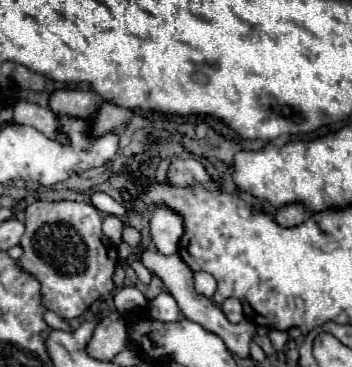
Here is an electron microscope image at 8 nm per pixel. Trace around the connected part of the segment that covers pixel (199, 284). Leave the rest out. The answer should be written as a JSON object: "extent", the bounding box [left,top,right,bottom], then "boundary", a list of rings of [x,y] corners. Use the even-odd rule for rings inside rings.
{"extent":[194,273,216,297],"boundary":[[[194,273],[196,291],[204,297],[212,297],[216,291],[216,279],[210,273]]]}

